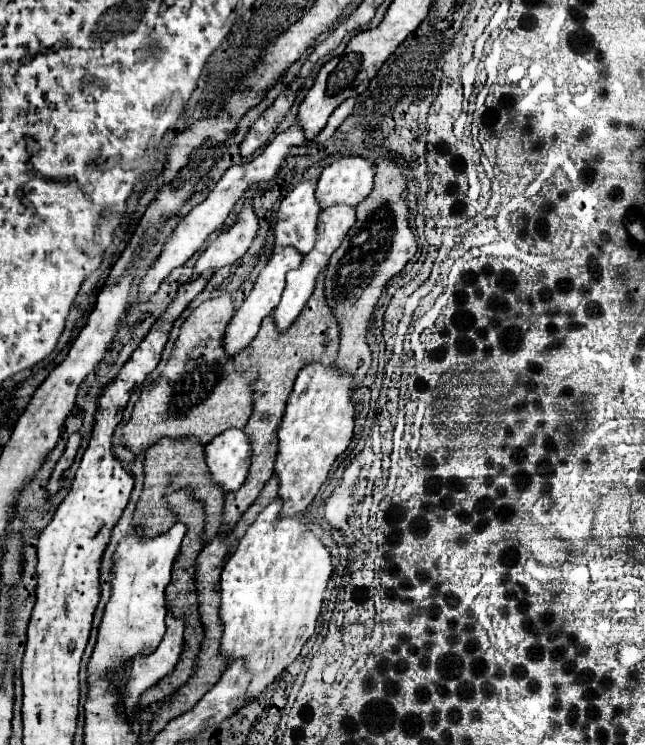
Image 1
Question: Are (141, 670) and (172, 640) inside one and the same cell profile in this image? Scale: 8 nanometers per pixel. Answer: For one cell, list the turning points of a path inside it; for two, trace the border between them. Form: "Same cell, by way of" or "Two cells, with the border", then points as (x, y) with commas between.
Same cell, by way of (158, 658)

